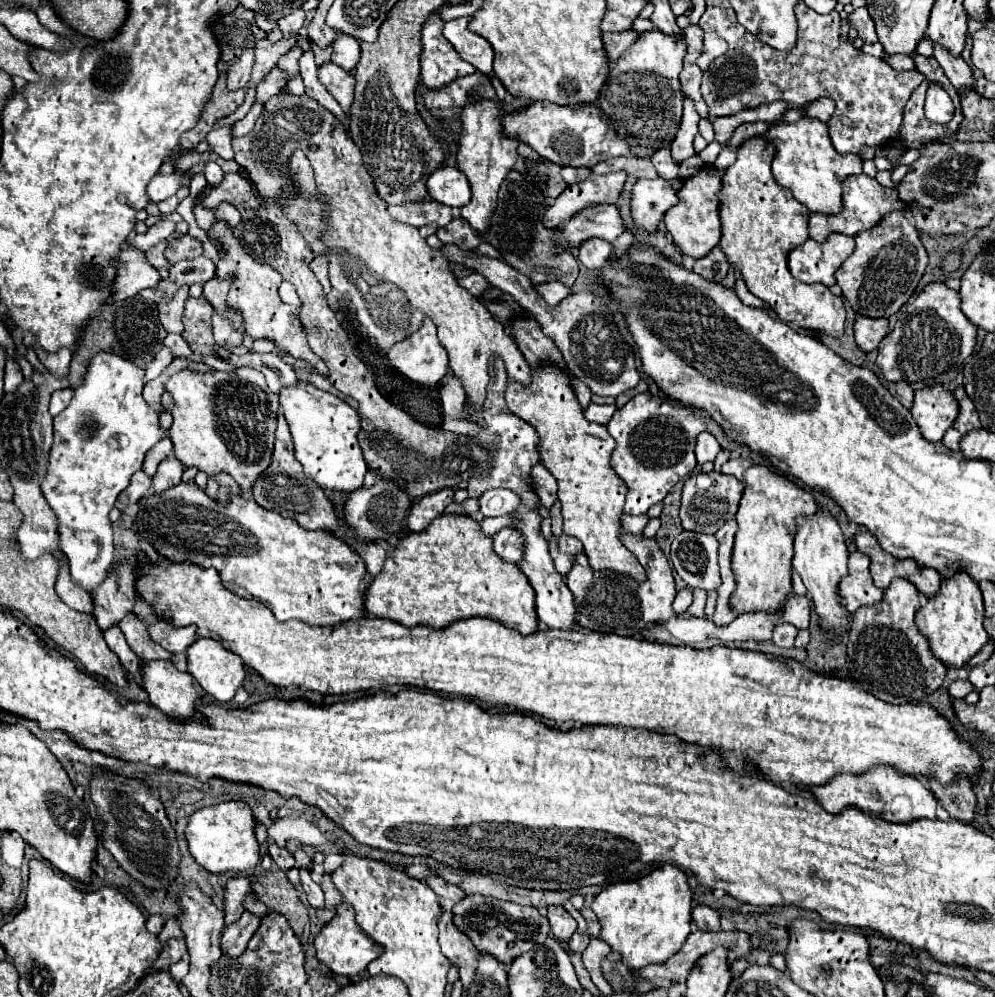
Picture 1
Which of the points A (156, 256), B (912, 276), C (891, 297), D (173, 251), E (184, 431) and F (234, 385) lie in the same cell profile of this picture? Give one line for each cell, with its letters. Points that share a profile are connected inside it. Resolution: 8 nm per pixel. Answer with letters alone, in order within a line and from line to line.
A
B C
D
E F

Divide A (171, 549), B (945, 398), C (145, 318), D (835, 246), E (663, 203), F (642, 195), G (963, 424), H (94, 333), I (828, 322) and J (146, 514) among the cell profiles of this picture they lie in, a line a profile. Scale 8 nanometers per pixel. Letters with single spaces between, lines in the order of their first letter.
A J
B
C H
D
E F
G
I

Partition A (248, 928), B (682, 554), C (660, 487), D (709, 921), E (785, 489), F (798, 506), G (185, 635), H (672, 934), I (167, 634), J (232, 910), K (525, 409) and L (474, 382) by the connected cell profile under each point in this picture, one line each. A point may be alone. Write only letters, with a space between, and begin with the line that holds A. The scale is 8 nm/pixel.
A
B
C
D
E F
G I
H
J
K
L

